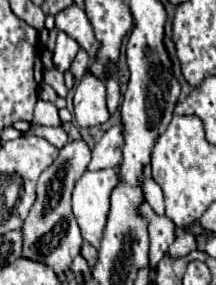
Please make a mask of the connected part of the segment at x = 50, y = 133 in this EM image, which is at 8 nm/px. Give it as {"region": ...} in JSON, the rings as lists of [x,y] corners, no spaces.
{"region":[[[31,124],[29,130],[23,134],[23,136],[41,136],[45,140],[49,140],[51,144],[55,144],[57,148],[63,148],[67,144],[67,134],[65,130],[59,126],[59,128],[47,128],[47,126],[39,126],[39,124]]]}

